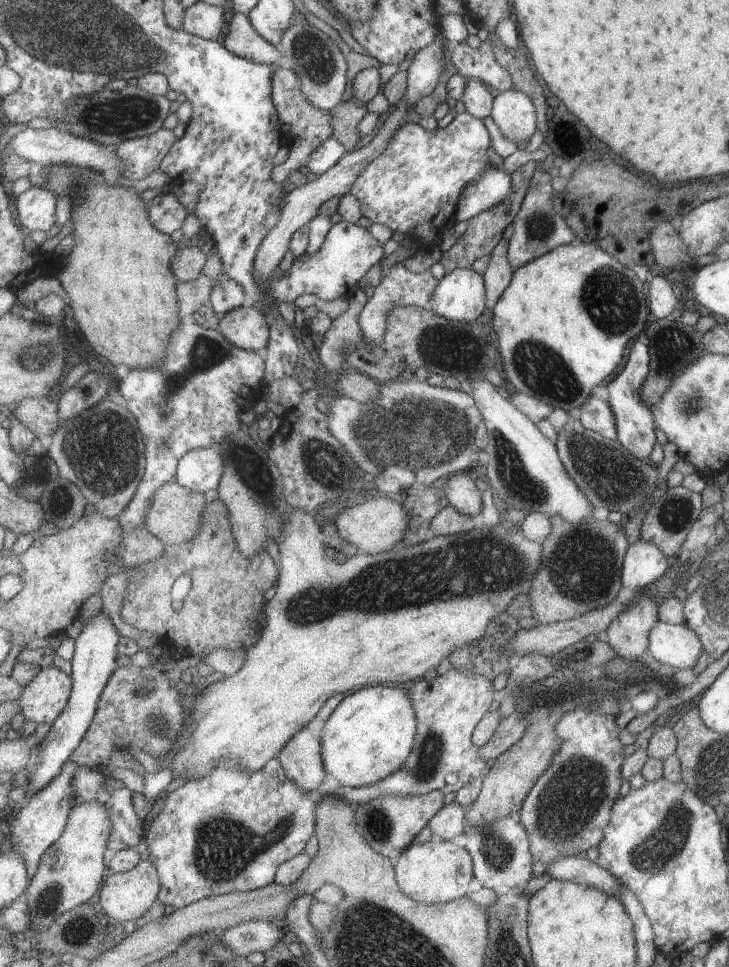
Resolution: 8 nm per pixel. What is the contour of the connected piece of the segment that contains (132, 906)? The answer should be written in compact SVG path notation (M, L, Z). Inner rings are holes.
M141 862L137 868L133 868L131 872L125 872L125 874L109 874L107 882L103 882L103 888L101 888L101 906L103 906L103 912L121 922L121 924L127 924L127 922L135 922L135 920L141 920L147 910L151 910L151 906L155 904L155 900L159 898L163 890L163 882L161 882L161 874L157 870L157 866L153 862Z

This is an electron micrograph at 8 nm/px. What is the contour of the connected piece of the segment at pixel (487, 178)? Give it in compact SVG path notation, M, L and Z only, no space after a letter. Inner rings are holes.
M491 170L489 174L481 176L479 184L473 184L463 192L463 198L459 202L459 210L455 214L453 224L465 220L473 220L483 212L489 212L491 208L499 206L513 194L515 184L511 184L511 174L505 170Z

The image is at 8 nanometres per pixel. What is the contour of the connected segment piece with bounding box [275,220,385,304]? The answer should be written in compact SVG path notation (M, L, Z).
M339 222L333 226L329 232L329 238L325 240L323 248L307 258L295 258L295 264L287 276L281 276L275 280L275 290L277 290L277 302L287 302L293 304L299 296L303 294L315 294L323 302L337 300L341 296L349 298L355 296L355 290L361 286L361 278L381 262L385 256L383 244L373 238L373 234L367 228L349 224L349 222Z

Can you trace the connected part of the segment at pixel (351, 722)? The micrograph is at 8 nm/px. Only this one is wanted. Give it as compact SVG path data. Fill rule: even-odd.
M367 686L347 694L343 704L323 724L323 760L331 774L347 788L365 788L399 772L411 758L419 736L419 718L407 690Z

